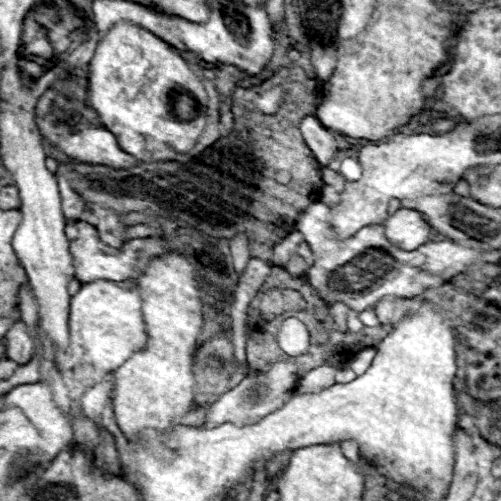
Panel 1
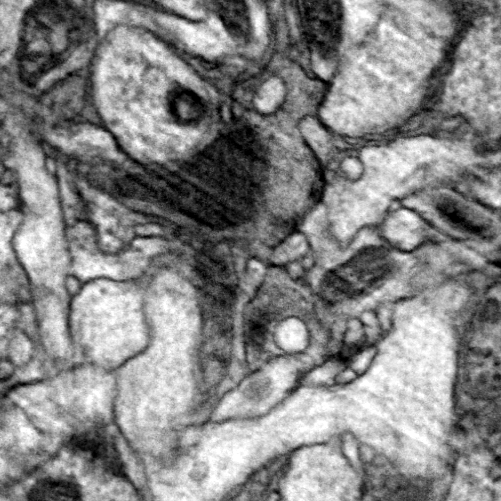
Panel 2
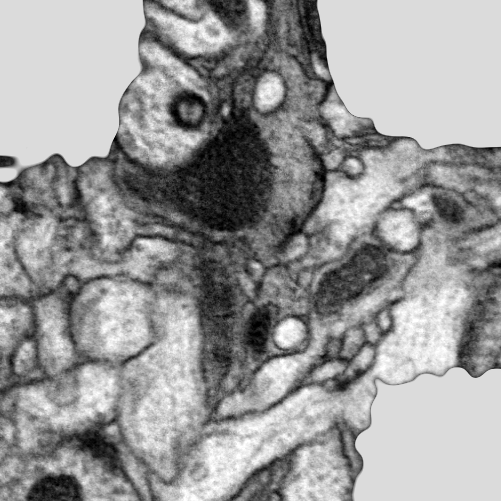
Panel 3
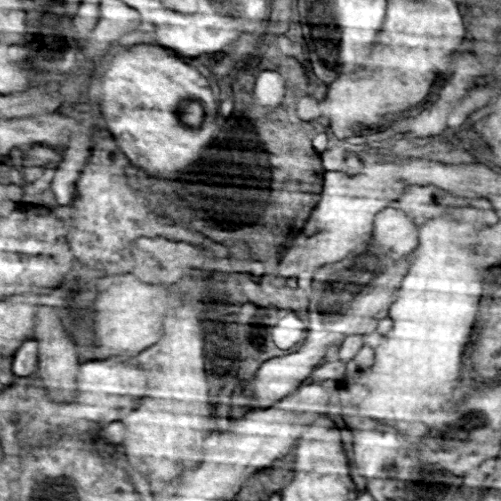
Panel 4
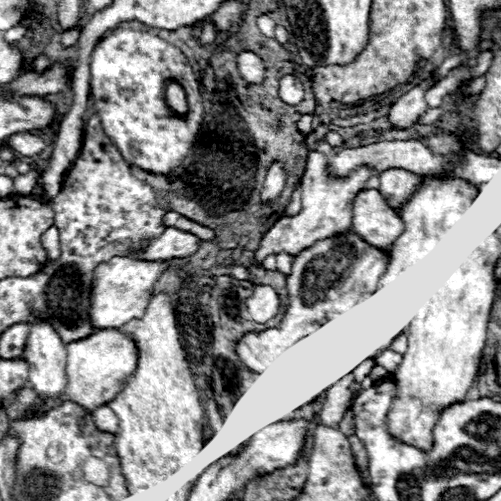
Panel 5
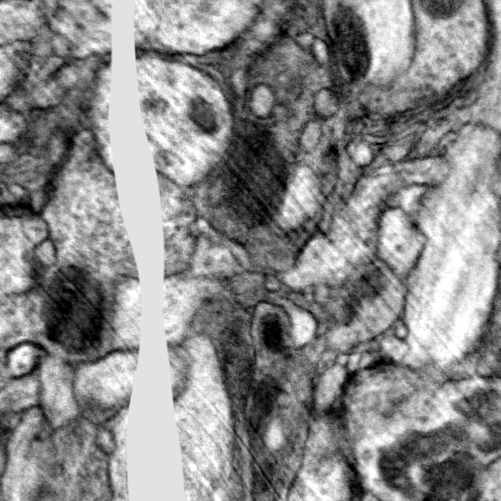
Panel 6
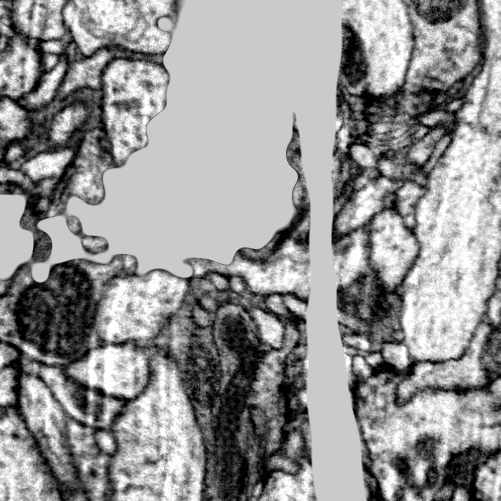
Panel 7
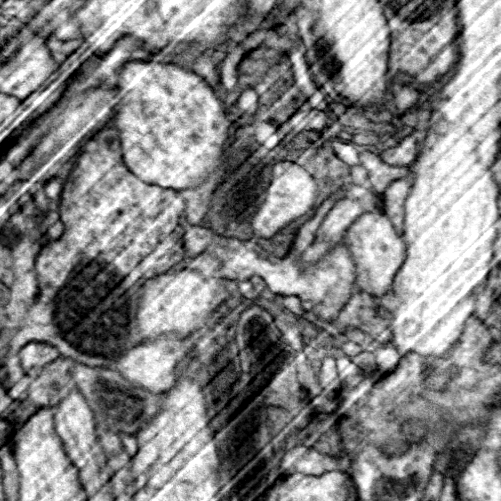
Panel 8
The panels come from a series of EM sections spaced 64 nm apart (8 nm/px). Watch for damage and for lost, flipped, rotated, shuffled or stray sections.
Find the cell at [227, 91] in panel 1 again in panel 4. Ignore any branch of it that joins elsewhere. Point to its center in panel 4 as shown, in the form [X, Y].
[242, 50]

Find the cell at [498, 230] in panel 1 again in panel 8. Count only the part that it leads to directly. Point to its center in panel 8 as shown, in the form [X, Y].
[392, 201]

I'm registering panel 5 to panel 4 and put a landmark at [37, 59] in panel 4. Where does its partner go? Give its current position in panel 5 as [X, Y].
[23, 44]

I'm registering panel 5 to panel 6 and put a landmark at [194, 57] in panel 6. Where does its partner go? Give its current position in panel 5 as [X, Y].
[168, 32]

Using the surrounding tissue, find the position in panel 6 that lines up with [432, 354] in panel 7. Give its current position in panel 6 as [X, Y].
[434, 353]

